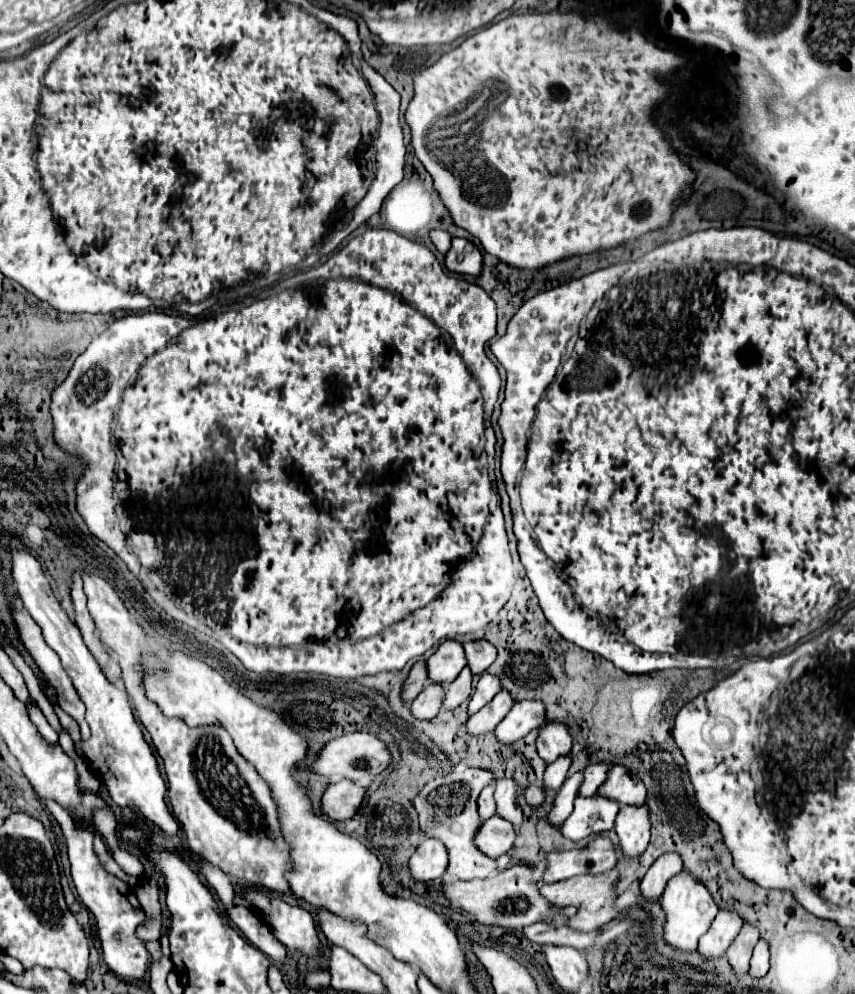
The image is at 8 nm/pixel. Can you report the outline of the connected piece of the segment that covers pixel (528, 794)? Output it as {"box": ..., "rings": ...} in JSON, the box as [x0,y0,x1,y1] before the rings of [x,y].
{"box":[525,787,545,807],"rings":[[[527,787],[527,789],[525,789],[525,799],[527,799],[529,805],[539,807],[539,805],[543,805],[543,801],[545,801],[545,791],[539,789],[539,787]]]}

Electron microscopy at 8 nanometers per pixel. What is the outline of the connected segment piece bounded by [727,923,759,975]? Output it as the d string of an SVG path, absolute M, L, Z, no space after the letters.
M745 923L739 931L739 935L733 939L731 947L727 949L727 957L729 963L733 965L735 973L745 973L749 969L749 959L751 959L751 951L755 947L759 939L759 929L753 923Z

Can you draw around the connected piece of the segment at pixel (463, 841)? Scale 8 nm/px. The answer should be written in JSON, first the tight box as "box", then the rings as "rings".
{"box":[415,769,497,881],"rings":[[[467,769],[463,773],[447,773],[443,777],[437,777],[429,781],[423,791],[415,797],[415,809],[419,813],[421,831],[429,833],[437,839],[441,839],[449,849],[449,869],[447,875],[457,877],[461,881],[469,879],[485,879],[489,873],[497,871],[497,863],[491,857],[485,857],[485,853],[479,851],[475,845],[475,835],[483,823],[483,819],[477,813],[477,797],[479,793],[495,781],[495,775],[487,769]]]}

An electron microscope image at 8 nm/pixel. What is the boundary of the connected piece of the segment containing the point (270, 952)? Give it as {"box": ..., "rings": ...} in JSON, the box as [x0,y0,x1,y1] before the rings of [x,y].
{"box":[225,907,285,965],"rings":[[[225,907],[225,913],[229,921],[243,931],[249,943],[253,943],[257,949],[261,949],[273,963],[281,965],[285,961],[285,945],[277,941],[271,933],[271,929],[261,921],[261,917],[245,907]]]}

